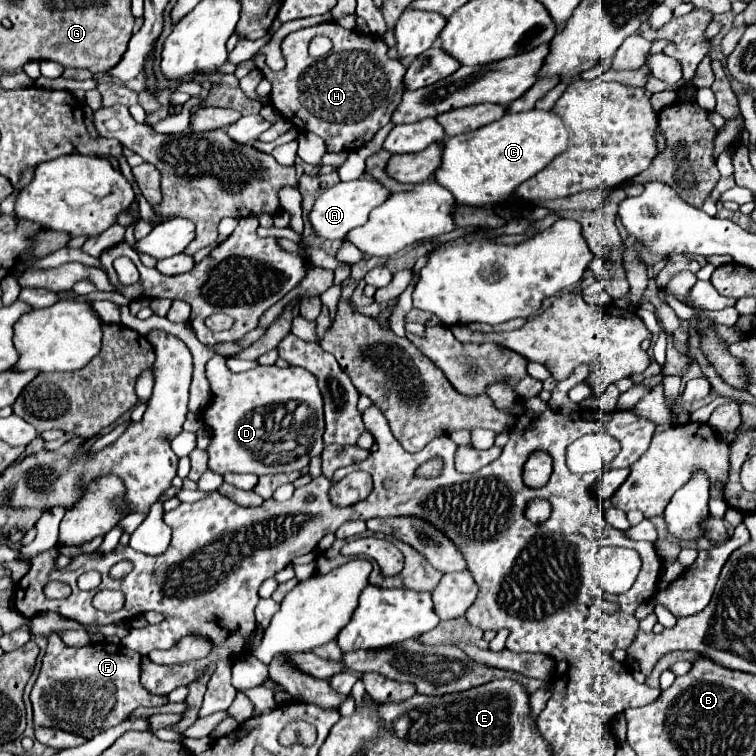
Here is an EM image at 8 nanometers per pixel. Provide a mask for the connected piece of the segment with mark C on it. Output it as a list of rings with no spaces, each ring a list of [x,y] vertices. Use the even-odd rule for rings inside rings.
[[[541,109],[507,113],[495,123],[445,139],[443,161],[435,179],[455,195],[457,203],[497,203],[507,199],[523,181],[545,169],[567,145],[569,133],[557,113]]]

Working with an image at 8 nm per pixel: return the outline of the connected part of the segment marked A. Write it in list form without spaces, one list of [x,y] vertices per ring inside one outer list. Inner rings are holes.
[[[355,179],[355,181],[347,181],[347,183],[337,183],[331,189],[323,191],[323,195],[317,199],[317,203],[313,205],[313,211],[309,213],[309,221],[315,229],[315,233],[323,239],[345,239],[345,235],[363,225],[369,217],[369,213],[379,207],[381,203],[385,203],[389,199],[391,191],[387,187],[383,187],[379,181],[375,179]]]

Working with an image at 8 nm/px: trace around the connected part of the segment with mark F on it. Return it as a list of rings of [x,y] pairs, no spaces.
[[[49,635],[49,645],[43,657],[41,673],[31,691],[31,703],[35,711],[37,727],[55,727],[69,733],[77,733],[85,739],[99,735],[101,731],[125,721],[137,707],[159,707],[169,703],[167,697],[151,695],[139,681],[141,673],[141,655],[115,643],[93,643],[87,647],[67,647],[57,635]]]

